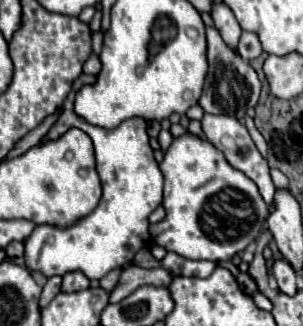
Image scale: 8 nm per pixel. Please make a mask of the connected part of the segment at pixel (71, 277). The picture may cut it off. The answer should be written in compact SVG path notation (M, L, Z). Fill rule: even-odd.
M68 272L62 278L62 292L76 292L88 288L90 280L82 272Z

